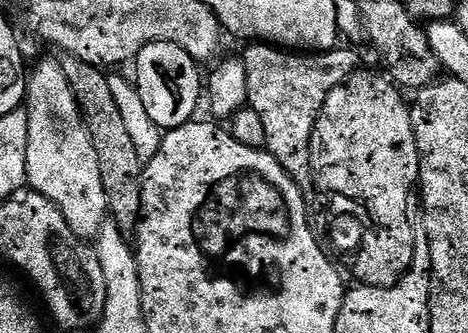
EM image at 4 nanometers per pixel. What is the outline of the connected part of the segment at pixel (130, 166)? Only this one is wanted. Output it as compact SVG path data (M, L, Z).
M65 55L60 58L63 75L67 75L67 83L77 100L77 106L81 109L81 118L85 121L87 131L91 135L91 147L95 147L95 159L99 159L99 175L103 179L103 191L107 195L109 211L108 220L114 221L119 231L126 235L133 235L137 232L137 225L141 222L141 175L143 162L138 152L135 151L133 140L127 132L125 120L122 120L122 112L111 95L108 76L104 68L83 63L83 59L72 55Z

